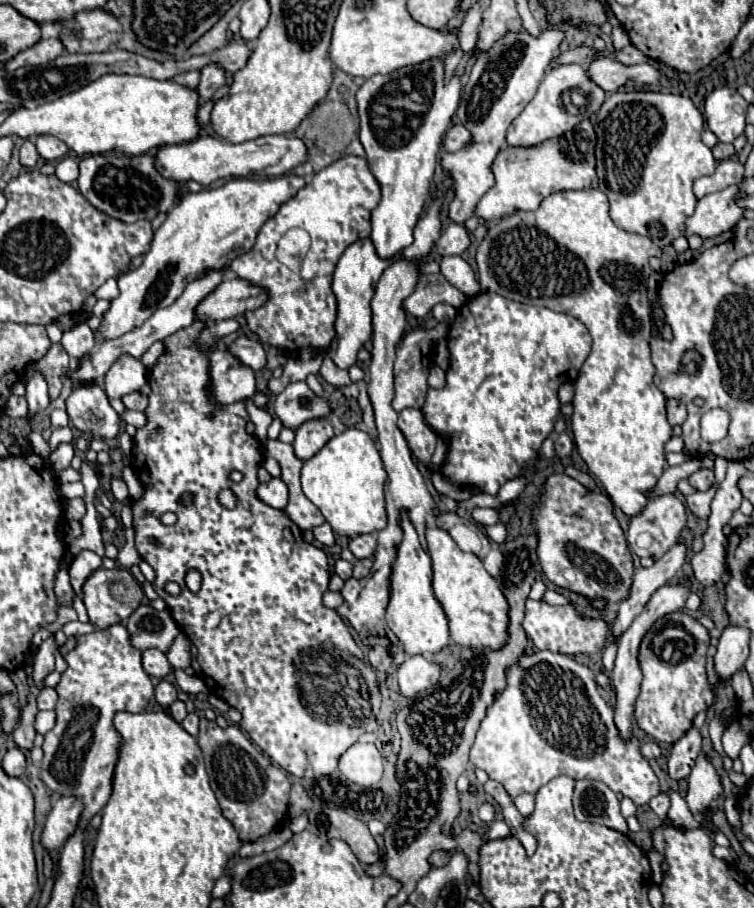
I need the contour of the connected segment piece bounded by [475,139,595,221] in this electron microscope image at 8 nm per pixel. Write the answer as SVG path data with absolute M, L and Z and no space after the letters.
M551 139L541 143L541 147L503 149L493 163L493 173L495 185L481 197L481 203L475 211L475 215L485 221L499 219L513 213L515 209L533 211L539 207L545 195L555 191L589 189L595 179L595 159L573 159L563 151L559 139Z

